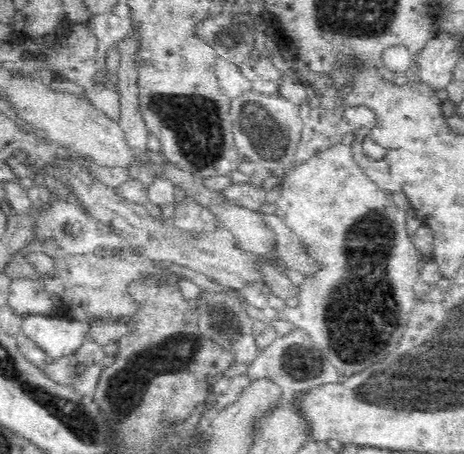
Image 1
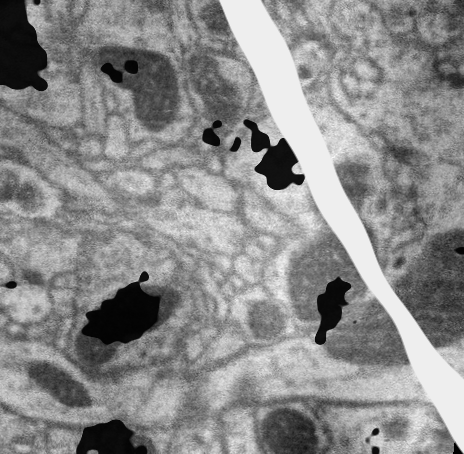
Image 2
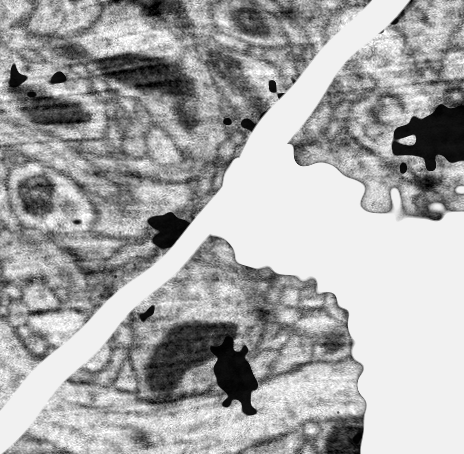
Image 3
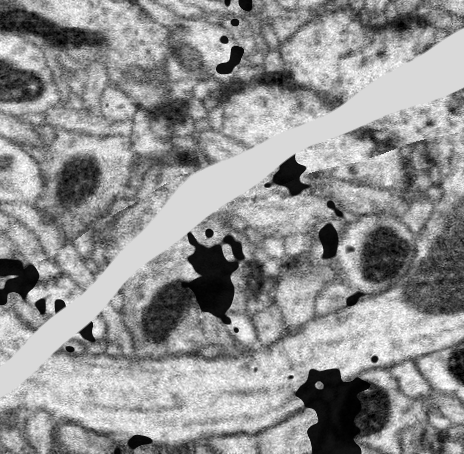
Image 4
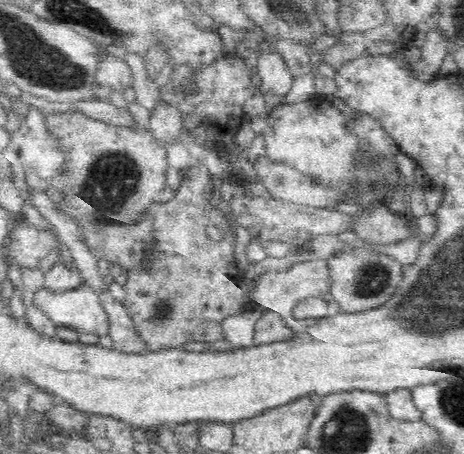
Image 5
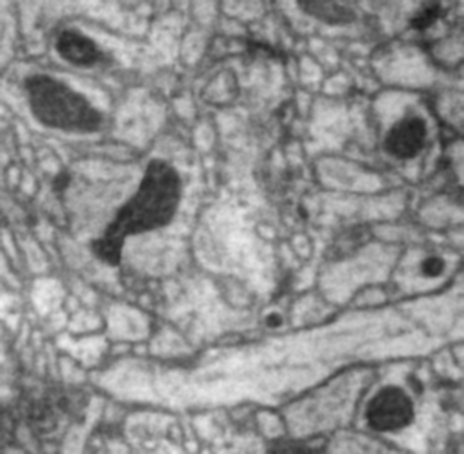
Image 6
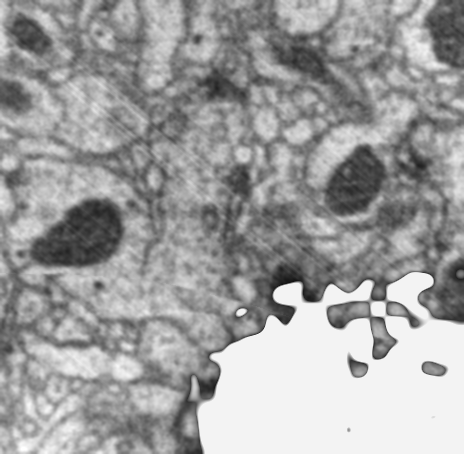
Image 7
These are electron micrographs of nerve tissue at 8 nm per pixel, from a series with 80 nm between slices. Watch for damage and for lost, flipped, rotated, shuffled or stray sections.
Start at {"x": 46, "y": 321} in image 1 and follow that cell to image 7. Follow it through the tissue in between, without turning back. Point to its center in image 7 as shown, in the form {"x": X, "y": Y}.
{"x": 46, "y": 359}

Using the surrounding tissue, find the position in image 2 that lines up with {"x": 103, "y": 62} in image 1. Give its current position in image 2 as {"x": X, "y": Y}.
{"x": 65, "y": 19}

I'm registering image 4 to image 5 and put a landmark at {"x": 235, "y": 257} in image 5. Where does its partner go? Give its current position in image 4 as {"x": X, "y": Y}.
{"x": 252, "y": 258}

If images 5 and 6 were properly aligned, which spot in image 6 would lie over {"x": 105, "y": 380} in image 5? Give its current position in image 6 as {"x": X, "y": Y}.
{"x": 147, "y": 381}

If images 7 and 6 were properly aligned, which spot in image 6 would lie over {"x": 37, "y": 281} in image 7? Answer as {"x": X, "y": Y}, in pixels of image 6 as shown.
{"x": 48, "y": 278}

